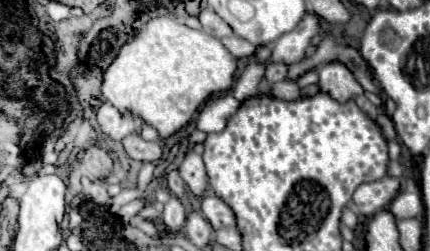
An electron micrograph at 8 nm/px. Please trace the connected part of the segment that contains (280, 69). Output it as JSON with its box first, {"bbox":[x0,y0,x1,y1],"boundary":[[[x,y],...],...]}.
{"bbox":[265,63,289,83],"boundary":[[[269,63],[265,67],[265,77],[267,77],[269,83],[277,83],[277,81],[287,77],[287,71],[289,71],[287,63]]]}

